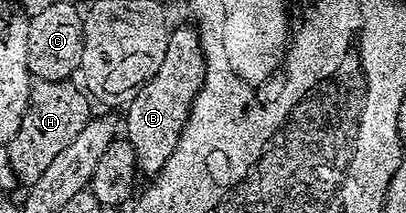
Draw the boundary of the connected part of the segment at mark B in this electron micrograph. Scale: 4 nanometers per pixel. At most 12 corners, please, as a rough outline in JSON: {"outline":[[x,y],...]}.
{"outline":[[174,26],[159,73],[124,108],[137,170],[175,153],[205,80],[196,26]]}

